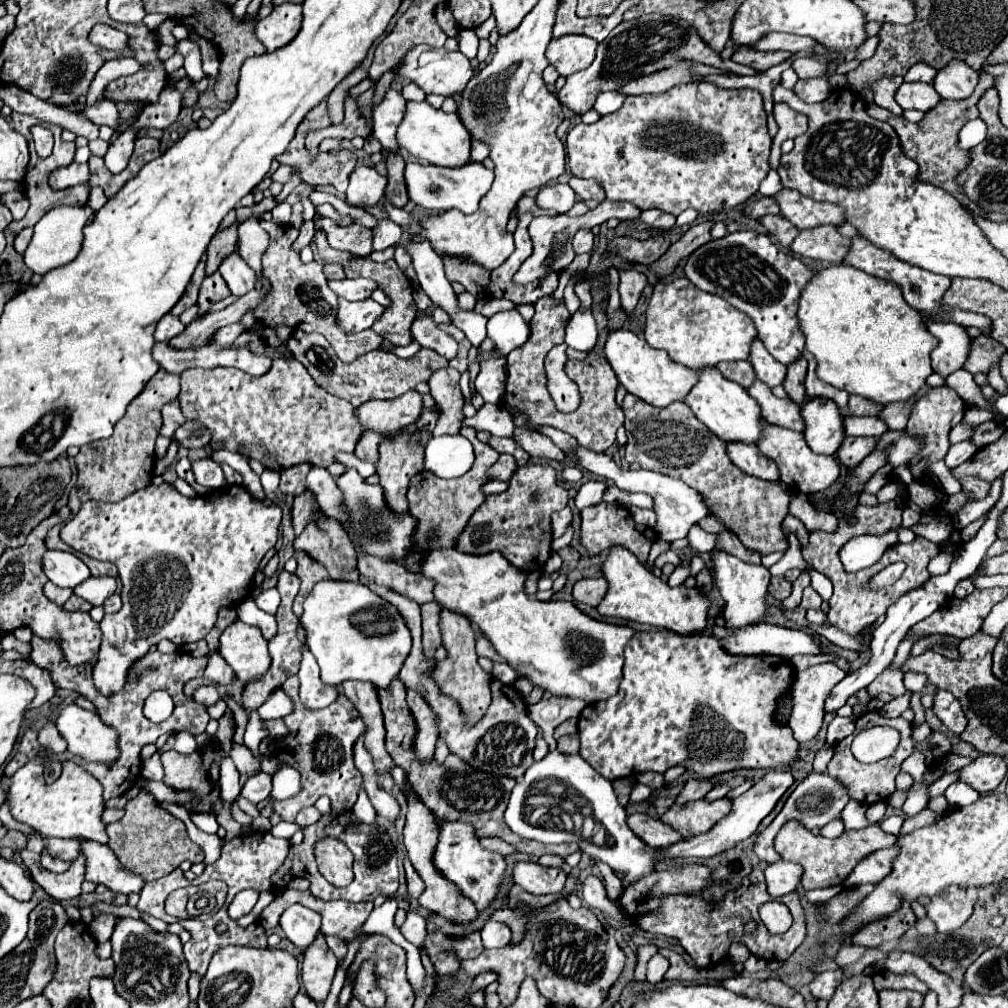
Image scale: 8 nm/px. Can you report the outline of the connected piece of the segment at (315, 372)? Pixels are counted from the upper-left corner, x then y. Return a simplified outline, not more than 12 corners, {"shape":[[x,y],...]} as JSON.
{"shape":[[322,334],[286,344],[318,386],[350,404],[398,398],[448,360],[372,350],[350,364]]}

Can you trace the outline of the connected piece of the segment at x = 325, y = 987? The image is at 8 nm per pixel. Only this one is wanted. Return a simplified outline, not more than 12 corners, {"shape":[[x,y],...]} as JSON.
{"shape":[[324,934],[306,948],[302,982],[318,1004],[338,966]]}

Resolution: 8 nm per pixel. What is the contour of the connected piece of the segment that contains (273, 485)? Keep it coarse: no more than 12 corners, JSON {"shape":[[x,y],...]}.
{"shape":[[266,470],[260,476],[266,494],[278,488],[280,472]]}

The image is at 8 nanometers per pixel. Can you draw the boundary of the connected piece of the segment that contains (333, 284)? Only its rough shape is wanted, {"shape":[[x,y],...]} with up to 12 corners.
{"shape":[[356,278],[328,280],[328,286],[346,300],[372,294],[376,282]]}

